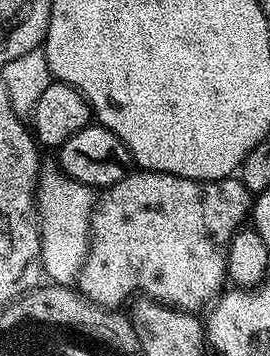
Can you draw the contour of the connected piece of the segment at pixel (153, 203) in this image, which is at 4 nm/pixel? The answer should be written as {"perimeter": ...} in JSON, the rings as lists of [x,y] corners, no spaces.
{"perimeter":[[[132,170],[121,182],[111,185],[96,199],[95,210],[91,214],[91,246],[87,249],[87,257],[83,268],[77,277],[78,291],[83,292],[97,305],[111,310],[114,304],[122,300],[130,301],[138,294],[140,297],[156,300],[159,304],[168,304],[171,308],[177,308],[181,312],[198,313],[198,308],[206,309],[224,291],[227,280],[227,247],[236,232],[240,231],[243,219],[248,219],[253,208],[252,193],[247,191],[242,179],[228,178],[225,180],[190,180],[164,172],[148,172],[146,170]]]}

